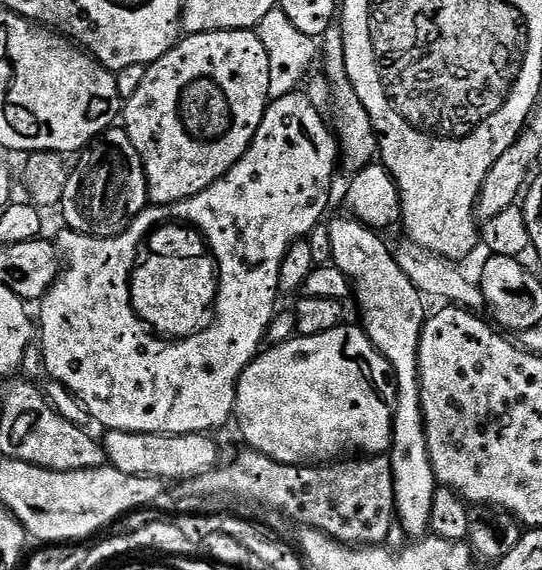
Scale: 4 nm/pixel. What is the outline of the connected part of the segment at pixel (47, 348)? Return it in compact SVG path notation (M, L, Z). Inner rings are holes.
M296 89L296 90L294 90L294 91L290 91L290 93L288 93L288 94L287 94L287 95L286 95L286 96L285 96L285 97L281 97L281 98L280 98L280 99L271 99L271 100L270 100L270 102L268 102L268 104L267 104L267 112L266 112L266 113L265 113L265 117L264 117L264 118L263 118L263 120L262 120L262 121L261 121L261 125L260 125L260 126L259 126L259 128L258 128L258 129L257 129L257 133L256 133L256 134L255 134L255 136L254 136L254 137L253 137L253 141L252 141L252 142L251 142L251 147L250 147L250 149L249 149L249 150L247 150L247 152L246 152L246 153L245 153L245 154L243 154L243 156L242 156L242 157L241 157L241 161L240 161L240 162L239 162L239 163L238 163L238 164L237 164L237 165L233 165L233 169L229 169L229 173L228 173L228 174L227 174L227 175L226 175L226 176L225 176L225 177L221 177L221 178L220 178L220 179L219 179L219 180L218 180L218 181L217 181L217 182L216 182L216 183L214 183L214 184L213 184L213 185L209 185L209 189L205 189L205 190L204 190L204 191L202 191L202 192L201 192L201 193L197 193L197 194L196 194L196 195L194 195L194 196L193 196L193 197L189 197L189 198L188 198L188 199L183 199L183 200L181 200L181 202L180 202L180 203L161 203L161 204L158 204L158 205L149 205L149 206L148 206L148 207L146 207L146 209L144 209L144 210L143 210L143 212L142 212L142 213L140 213L140 215L139 215L139 216L138 216L138 217L136 217L136 219L135 219L135 220L134 220L134 221L132 221L132 223L131 223L131 224L130 224L130 225L128 225L128 227L127 227L127 228L126 228L126 230L124 230L124 231L122 231L122 232L121 232L121 233L120 233L120 234L117 234L117 235L114 235L114 236L113 236L113 237L111 237L111 238L97 238L97 237L93 237L93 236L92 236L92 235L89 235L89 234L81 234L81 232L80 232L80 231L74 231L74 230L72 230L72 229L71 229L71 228L68 228L68 227L67 227L67 228L64 228L64 229L63 229L63 232L61 232L61 233L60 233L60 235L59 235L59 237L58 237L58 238L57 238L57 237L56 237L56 239L55 239L55 243L56 243L56 246L57 246L57 247L58 247L58 250L59 250L59 251L60 251L60 254L61 254L61 255L62 255L62 258L63 258L63 259L64 259L64 262L65 262L65 265L66 265L66 267L65 267L65 270L64 270L64 271L63 271L63 272L62 272L62 275L61 275L61 278L60 278L60 279L58 279L58 280L57 280L57 282L56 282L56 283L55 283L55 284L53 284L53 285L52 285L52 287L51 287L51 288L49 288L49 289L48 289L48 291L47 291L47 293L46 293L46 295L44 295L44 296L43 296L43 298L42 298L42 300L41 300L41 302L40 302L40 303L39 303L39 304L38 304L38 307L39 307L39 306L40 306L40 307L39 307L39 319L38 319L38 315L37 315L37 341L38 341L38 344L39 344L39 345L40 345L40 346L41 346L41 354L42 354L42 366L43 366L43 367L44 367L44 368L45 368L45 371L48 371L48 373L49 373L49 374L51 374L51 375L52 375L52 377L53 377L53 378L55 378L55 380L54 380L54 382L55 382L55 383L56 383L56 384L59 384L59 385L60 385L60 386L62 386L62 387L66 387L66 388L67 388L67 390L69 390L69 392L70 392L70 393L71 393L71 395L73 395L73 396L75 396L75 397L76 397L76 399L78 399L78 400L79 400L79 402L80 402L80 403L82 403L82 406L83 406L83 407L84 407L84 409L85 409L85 410L86 410L86 411L87 411L87 412L88 412L88 414L90 414L90 415L91 415L91 417L92 417L92 420L94 420L94 422L95 422L95 423L96 423L96 424L97 424L97 423L98 423L98 422L99 422L99 423L100 423L100 425L101 425L101 426L103 426L103 429L106 429L106 430L107 430L107 431L129 431L129 432L131 432L131 433L145 433L145 434L146 434L146 435L197 435L197 434L200 434L200 433L215 433L215 430L217 430L217 429L218 429L218 427L223 427L223 426L225 426L225 425L226 425L226 423L227 423L227 422L229 422L229 421L230 421L230 422L232 422L232 419L233 419L233 416L234 416L234 414L235 414L235 386L237 386L237 384L239 384L239 378L240 378L240 377L241 377L241 373L242 373L242 372L243 372L243 370L244 370L244 369L246 369L246 368L247 368L247 366L248 366L248 365L249 365L249 364L250 364L250 363L251 363L251 362L252 362L252 361L253 361L253 360L254 360L254 359L255 359L255 356L256 356L256 355L258 355L258 354L259 354L259 352L260 352L260 350L261 350L261 348L262 348L262 347L263 347L263 346L264 346L264 343L265 343L265 340L266 340L266 338L267 338L267 331L268 331L268 329L269 329L269 328L270 328L270 323L271 323L271 320L272 320L272 319L274 319L274 318L275 318L275 316L276 316L276 314L277 314L277 306L276 306L276 307L275 307L275 302L277 302L277 301L278 301L278 299L279 299L279 300L280 300L280 299L281 299L281 294L280 294L280 291L279 291L279 287L278 287L278 274L279 274L279 273L281 273L281 265L282 265L282 259L283 259L283 258L284 258L284 257L285 257L285 255L286 255L286 251L287 251L287 250L288 250L288 249L289 249L289 248L290 248L290 247L291 247L291 246L292 246L292 245L294 245L294 243L295 243L295 242L297 242L297 241L299 241L299 240L306 240L306 238L307 238L307 236L308 236L308 235L310 235L310 234L311 234L311 230L312 230L312 229L313 229L313 228L315 228L315 226L317 226L317 225L318 225L318 224L319 224L319 223L322 223L322 222L324 222L324 219L325 219L325 216L323 216L323 214L325 214L325 213L326 213L326 211L327 211L327 206L329 206L329 205L330 205L330 203L331 203L331 178L333 178L333 177L334 177L334 175L335 175L335 162L337 162L337 161L338 161L338 159L339 159L339 157L340 157L340 159L341 159L341 147L340 147L340 144L339 144L339 143L338 143L338 142L337 142L337 135L336 135L336 132L335 132L335 131L334 131L334 130L333 130L333 132L331 132L331 131L330 131L330 129L329 129L329 128L327 128L327 123L326 123L326 121L325 121L325 120L323 120L323 118L325 118L325 115L324 115L324 112L322 112L322 111L319 111L319 110L318 110L318 109L316 109L316 108L315 108L315 107L314 107L314 105L313 105L313 102L312 102L312 101L310 101L310 99L309 99L309 97L308 97L308 96L307 96L307 95L306 95L306 93L304 93L304 92L303 92L303 91L302 91L302 90L299 90L299 89ZM179 217L182 217L182 219L195 219L195 223L203 223L203 228L204 228L204 229L205 229L205 230L206 230L206 231L207 231L207 240L206 240L206 241L207 241L207 245L208 245L208 248L209 248L209 250L210 250L210 252L211 252L211 254L212 254L212 255L214 255L214 257L215 257L215 266L216 266L216 268L217 268L217 270L218 270L218 272L219 272L219 292L217 292L217 294L215 294L215 306L214 306L214 308L213 308L213 321L211 321L211 322L208 322L208 324L207 324L207 326L206 326L206 327L204 327L204 328L203 328L203 330L202 330L202 331L198 331L198 333L196 333L196 334L195 334L195 335L189 335L189 336L186 336L186 337L184 337L184 338L182 338L182 339L180 339L180 340L178 340L178 341L168 341L168 340L167 340L167 339L166 339L166 338L163 338L163 337L160 337L160 336L158 336L158 335L156 335L156 334L154 334L154 333L152 333L152 332L151 332L151 331L150 331L150 330L149 330L149 328L148 328L148 326L147 326L147 324L145 324L145 323L143 323L143 322L141 322L141 321L140 321L140 320L139 320L139 314L137 314L137 312L136 312L136 311L135 311L135 310L134 310L134 309L133 309L133 305L132 305L132 304L131 304L131 297L130 297L130 293L131 293L131 275L132 275L132 273L133 273L133 271L134 271L134 270L135 270L135 265L136 265L136 263L137 263L137 262L138 262L138 259L139 259L139 252L140 252L140 249L141 249L141 248L142 248L142 247L143 247L143 246L144 246L144 243L145 243L145 241L146 241L146 239L147 239L147 238L148 238L148 237L149 237L149 236L153 236L153 235L163 235L163 231L171 231L171 227L175 227L175 225L177 225L177 223L179 223Z

